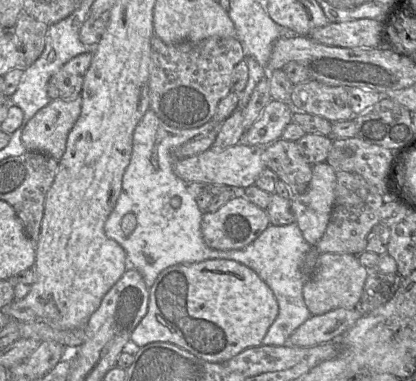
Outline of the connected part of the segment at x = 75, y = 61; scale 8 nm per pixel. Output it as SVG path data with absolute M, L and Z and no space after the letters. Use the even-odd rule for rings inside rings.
M93 52L79 54L50 77L47 93L51 100L74 99L81 93L84 76L92 57Z

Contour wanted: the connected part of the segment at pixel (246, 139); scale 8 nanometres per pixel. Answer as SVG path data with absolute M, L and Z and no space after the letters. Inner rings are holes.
M272 99L259 118L246 130L242 142L265 147L280 139L283 130L292 121L293 111L289 102Z

